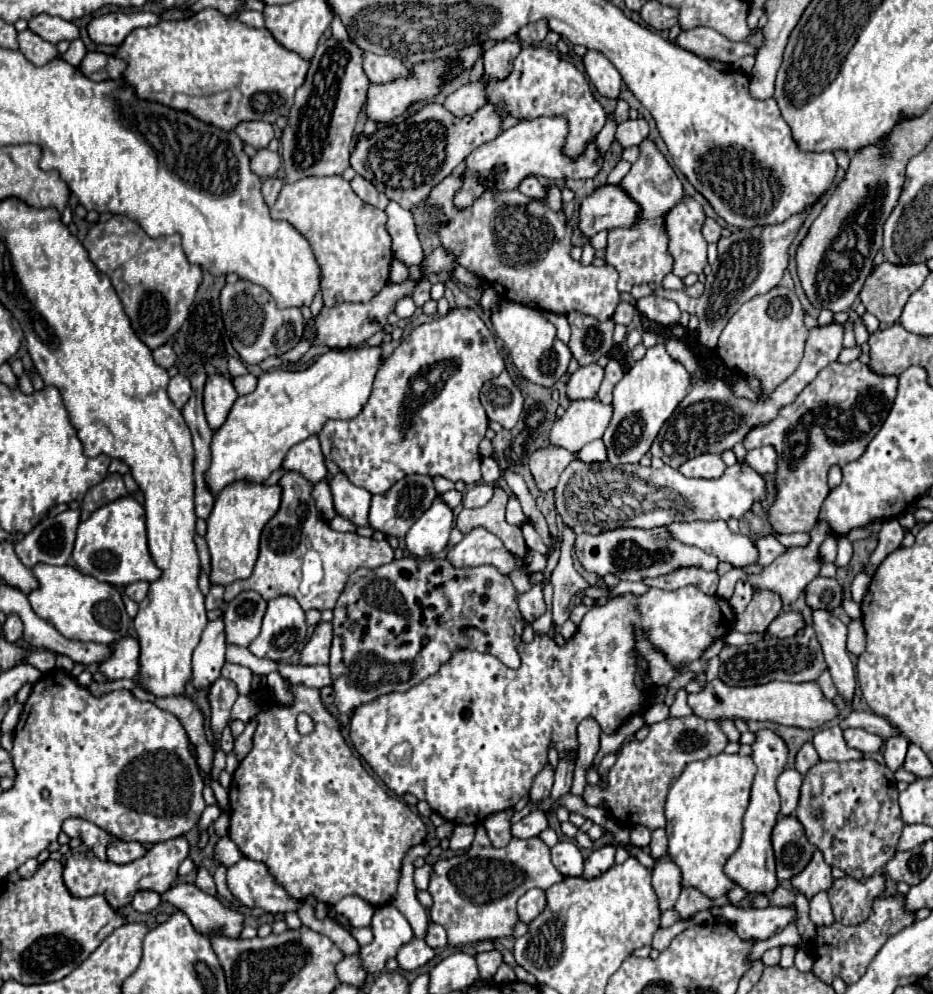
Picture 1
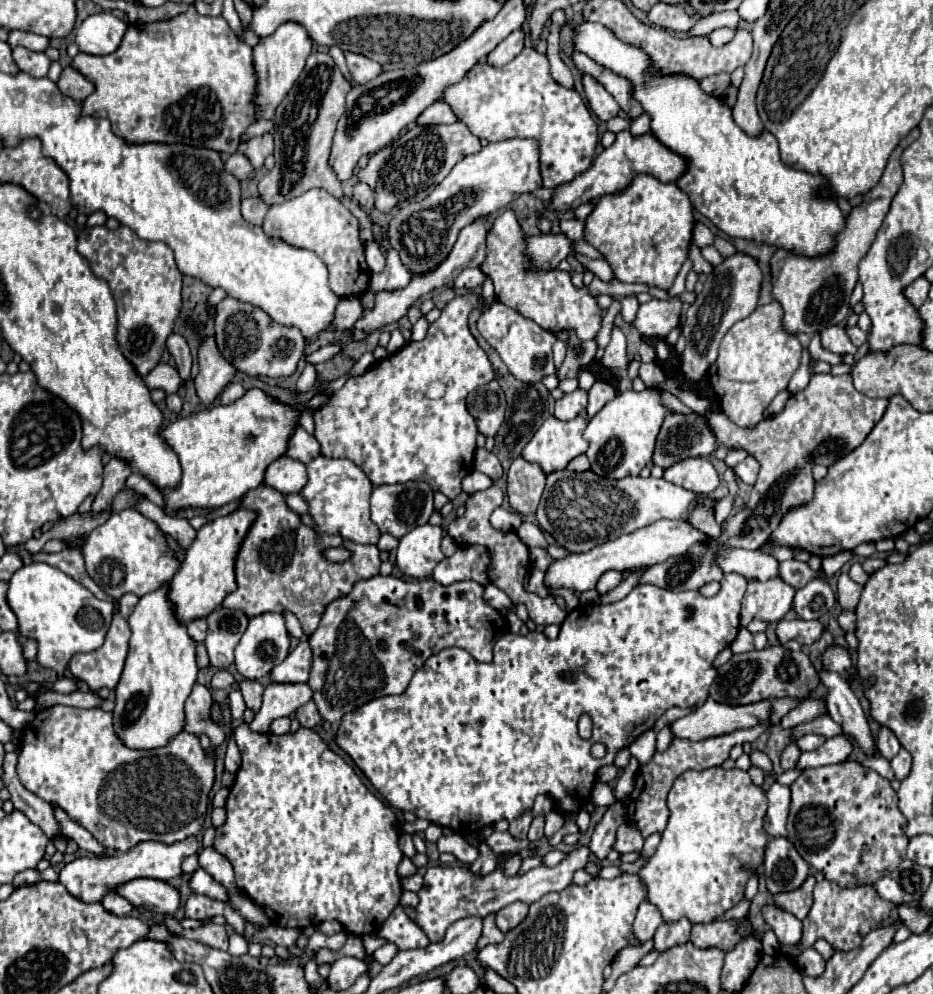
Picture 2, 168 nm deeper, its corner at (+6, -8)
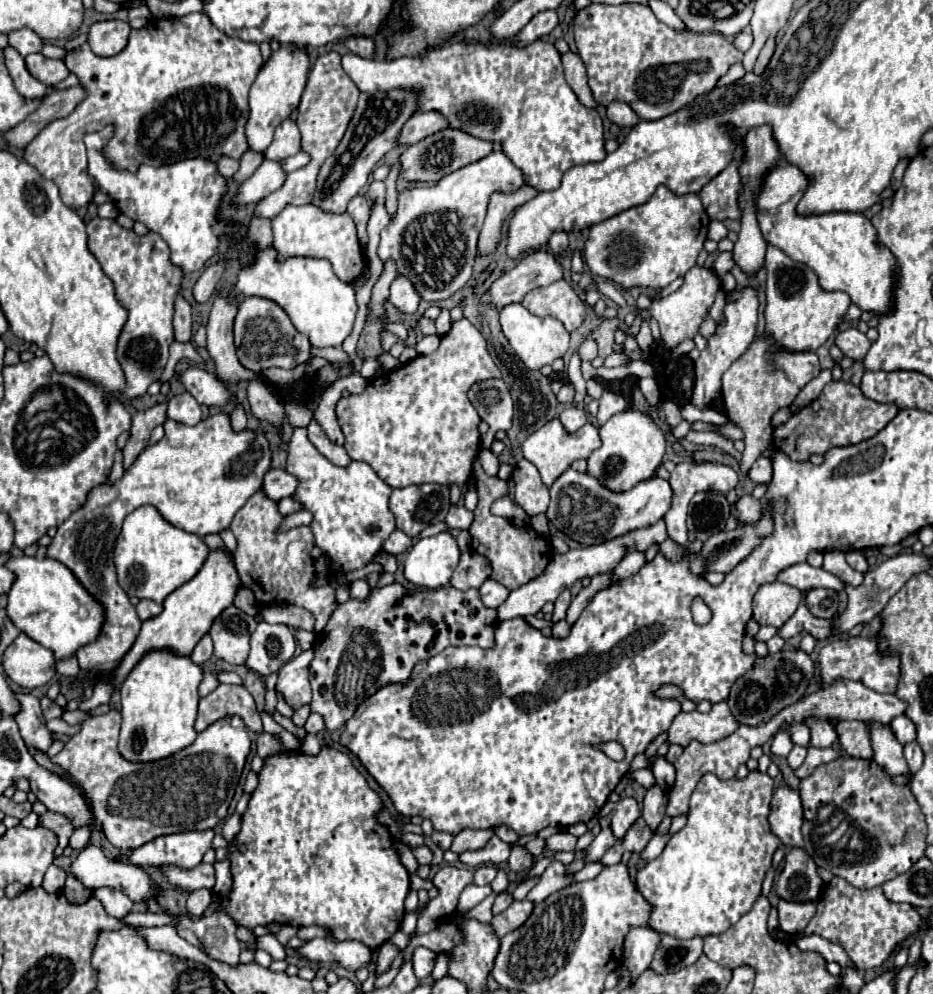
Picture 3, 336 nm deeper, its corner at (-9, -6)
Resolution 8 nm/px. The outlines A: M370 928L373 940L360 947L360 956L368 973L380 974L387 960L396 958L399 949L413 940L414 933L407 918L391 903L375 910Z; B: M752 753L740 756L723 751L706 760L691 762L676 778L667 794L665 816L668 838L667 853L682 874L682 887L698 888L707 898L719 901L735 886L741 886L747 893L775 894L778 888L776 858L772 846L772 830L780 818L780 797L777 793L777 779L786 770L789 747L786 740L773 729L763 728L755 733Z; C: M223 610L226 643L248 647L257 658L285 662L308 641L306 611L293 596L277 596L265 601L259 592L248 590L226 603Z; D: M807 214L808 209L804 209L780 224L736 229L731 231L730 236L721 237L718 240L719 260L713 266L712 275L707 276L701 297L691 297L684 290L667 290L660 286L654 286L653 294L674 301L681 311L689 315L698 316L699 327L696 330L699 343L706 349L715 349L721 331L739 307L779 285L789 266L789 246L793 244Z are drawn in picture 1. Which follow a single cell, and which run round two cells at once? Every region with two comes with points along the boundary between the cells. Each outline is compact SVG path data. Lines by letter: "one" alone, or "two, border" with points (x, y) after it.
A: one
B: two, border (751, 755), (755, 773), (742, 817), (740, 844), (723, 865), (724, 873), (736, 885)
C: two, border (268, 601), (261, 620), (259, 633), (248, 646)
D: one

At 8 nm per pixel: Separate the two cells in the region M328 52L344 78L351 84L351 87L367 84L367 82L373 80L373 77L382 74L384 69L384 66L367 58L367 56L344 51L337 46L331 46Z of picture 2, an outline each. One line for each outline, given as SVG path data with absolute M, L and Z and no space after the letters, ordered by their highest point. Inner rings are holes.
M331 46L328 52L329 56L333 58L334 64L336 64L336 66L339 67L339 70L341 71L344 78L347 79L347 81L349 81L351 87L354 87L356 83L355 81L353 81L353 77L350 74L350 70L346 66L344 50L341 50L341 48L338 48L337 46Z
M344 51L344 58L356 85L367 84L367 82L373 80L373 77L382 74L382 70L384 69L384 66L378 64L375 60L371 60L367 56L362 56L362 54L355 52Z

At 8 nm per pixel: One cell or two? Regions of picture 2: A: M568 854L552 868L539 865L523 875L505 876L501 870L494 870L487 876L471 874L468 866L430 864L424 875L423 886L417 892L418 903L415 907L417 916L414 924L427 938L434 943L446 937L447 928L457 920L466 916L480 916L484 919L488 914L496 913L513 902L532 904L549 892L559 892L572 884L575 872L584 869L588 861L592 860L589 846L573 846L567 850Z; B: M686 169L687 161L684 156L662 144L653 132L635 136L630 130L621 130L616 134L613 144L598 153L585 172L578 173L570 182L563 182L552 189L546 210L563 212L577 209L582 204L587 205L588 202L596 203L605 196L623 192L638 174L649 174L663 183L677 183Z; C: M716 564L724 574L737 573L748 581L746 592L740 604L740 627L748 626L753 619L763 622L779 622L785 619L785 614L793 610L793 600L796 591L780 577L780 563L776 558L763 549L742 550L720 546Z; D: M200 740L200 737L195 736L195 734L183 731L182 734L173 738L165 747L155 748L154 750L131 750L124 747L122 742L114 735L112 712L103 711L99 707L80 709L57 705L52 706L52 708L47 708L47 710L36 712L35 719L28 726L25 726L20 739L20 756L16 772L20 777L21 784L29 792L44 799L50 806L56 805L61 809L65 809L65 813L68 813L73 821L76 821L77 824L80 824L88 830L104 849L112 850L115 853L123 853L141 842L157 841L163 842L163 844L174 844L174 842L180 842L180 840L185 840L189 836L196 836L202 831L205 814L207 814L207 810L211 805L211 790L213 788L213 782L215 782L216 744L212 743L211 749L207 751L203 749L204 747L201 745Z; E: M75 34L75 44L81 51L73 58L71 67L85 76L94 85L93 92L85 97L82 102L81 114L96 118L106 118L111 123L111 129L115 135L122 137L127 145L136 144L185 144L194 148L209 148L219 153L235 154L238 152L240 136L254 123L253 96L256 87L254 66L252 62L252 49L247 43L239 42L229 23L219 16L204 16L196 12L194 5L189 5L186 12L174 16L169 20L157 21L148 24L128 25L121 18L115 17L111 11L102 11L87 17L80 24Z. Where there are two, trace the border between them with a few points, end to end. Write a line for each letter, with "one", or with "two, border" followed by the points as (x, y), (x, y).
A: one
B: one
C: two, border (779, 577), (764, 581), (759, 579), (748, 581)
D: one
E: two, border (128, 25), (115, 51), (103, 55), (80, 53)

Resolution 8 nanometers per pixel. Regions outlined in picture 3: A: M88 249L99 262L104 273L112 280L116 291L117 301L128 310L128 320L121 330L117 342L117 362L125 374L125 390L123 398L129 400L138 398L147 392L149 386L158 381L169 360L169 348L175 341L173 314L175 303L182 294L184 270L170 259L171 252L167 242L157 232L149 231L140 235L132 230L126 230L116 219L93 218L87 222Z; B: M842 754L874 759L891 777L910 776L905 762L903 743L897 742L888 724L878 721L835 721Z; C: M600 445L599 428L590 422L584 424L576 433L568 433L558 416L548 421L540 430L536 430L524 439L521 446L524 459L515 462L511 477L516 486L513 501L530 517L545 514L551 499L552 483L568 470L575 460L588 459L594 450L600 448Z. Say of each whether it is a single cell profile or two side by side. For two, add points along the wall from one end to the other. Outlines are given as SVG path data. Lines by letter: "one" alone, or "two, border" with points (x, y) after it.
A: one
B: two, border (865, 723), (870, 741), (873, 758)
C: two, border (524, 459), (527, 459), (535, 467), (540, 479), (549, 487)

